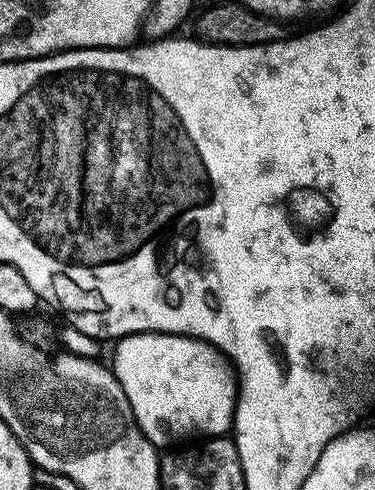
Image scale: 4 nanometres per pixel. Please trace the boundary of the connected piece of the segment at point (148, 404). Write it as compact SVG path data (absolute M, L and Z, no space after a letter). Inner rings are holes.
M131 333L127 337L122 337L116 342L117 350L113 353L111 368L113 374L119 379L123 391L127 395L127 403L131 403L131 411L143 431L143 435L155 447L169 445L172 441L177 441L180 437L189 437L192 433L205 433L206 438L212 439L228 434L233 428L233 415L237 412L237 398L239 396L239 385L235 380L234 370L230 362L223 356L221 350L216 349L208 341L201 341L197 337L183 337L179 333Z

